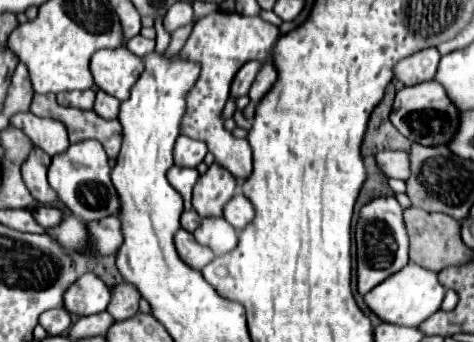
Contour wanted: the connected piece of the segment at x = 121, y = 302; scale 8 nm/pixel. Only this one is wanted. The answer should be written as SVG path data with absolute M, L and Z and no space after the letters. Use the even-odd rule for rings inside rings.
M120 282L110 288L110 294L112 294L112 298L110 298L110 304L106 310L114 320L126 320L138 312L140 292L136 290L136 286L132 286L128 282Z

